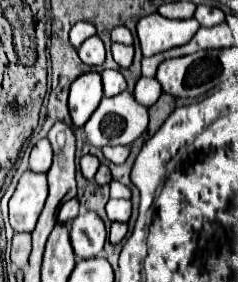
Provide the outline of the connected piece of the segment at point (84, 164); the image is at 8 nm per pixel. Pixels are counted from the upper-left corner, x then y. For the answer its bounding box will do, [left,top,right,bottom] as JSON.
[79,156,99,180]

